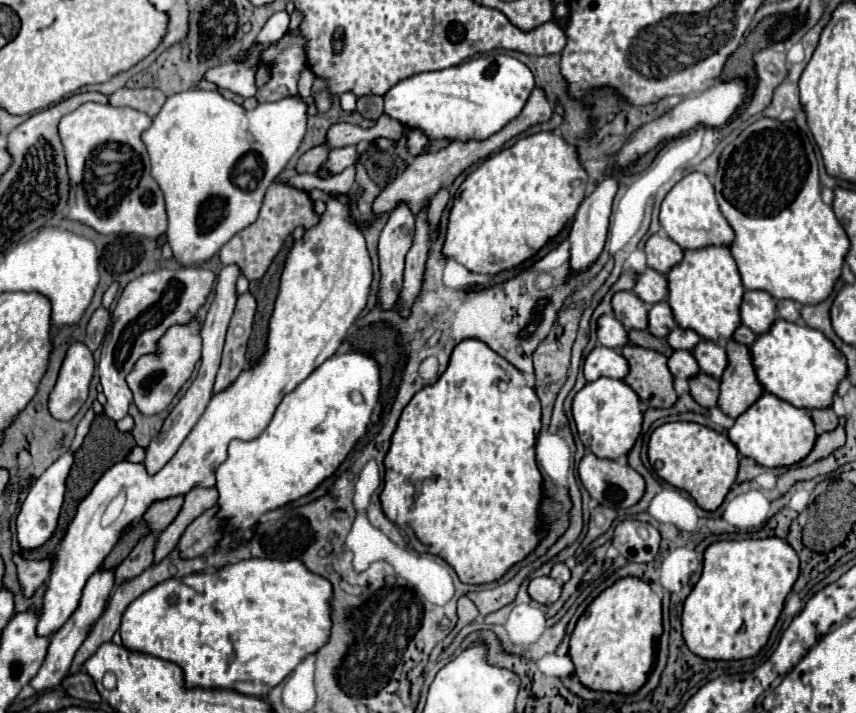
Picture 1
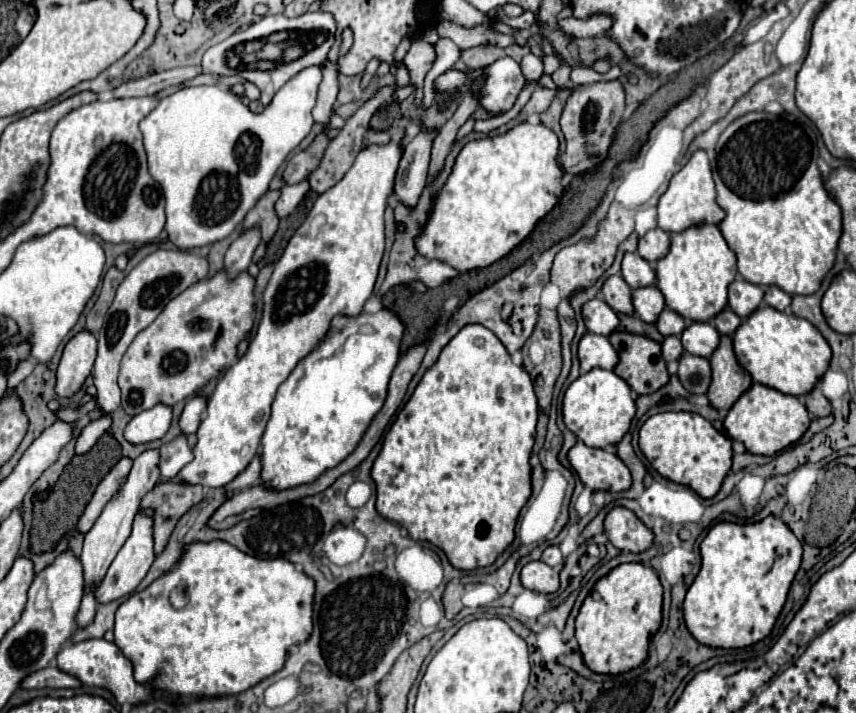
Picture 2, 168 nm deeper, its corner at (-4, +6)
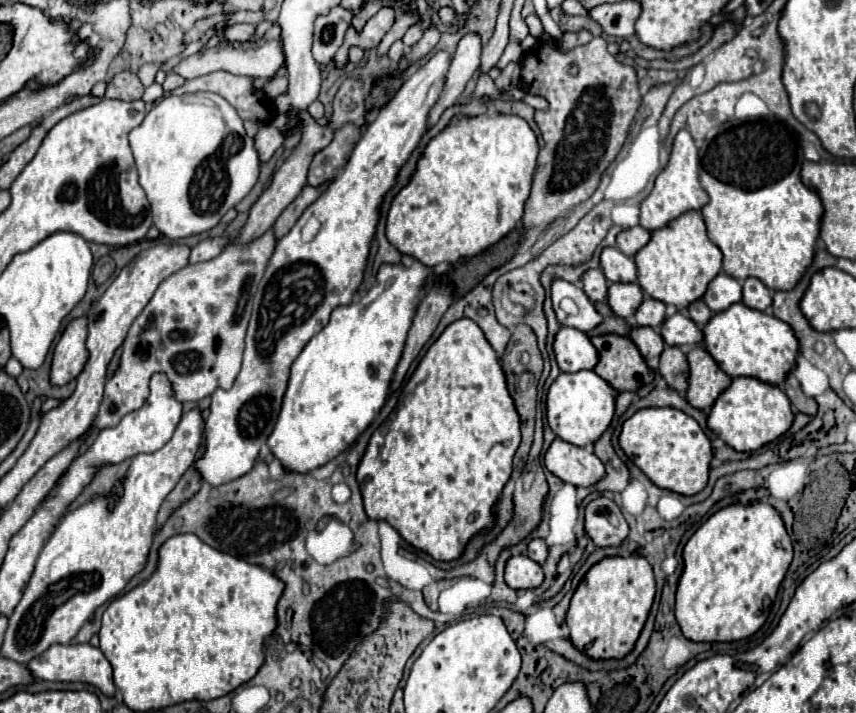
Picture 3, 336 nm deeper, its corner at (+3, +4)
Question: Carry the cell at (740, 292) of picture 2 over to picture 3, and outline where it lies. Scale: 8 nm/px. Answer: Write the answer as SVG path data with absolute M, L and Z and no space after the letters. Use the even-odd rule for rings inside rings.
M719 272L707 286L707 292L703 294L703 302L711 312L721 312L723 308L729 308L731 304L739 302L739 280L733 276L727 276L725 272Z

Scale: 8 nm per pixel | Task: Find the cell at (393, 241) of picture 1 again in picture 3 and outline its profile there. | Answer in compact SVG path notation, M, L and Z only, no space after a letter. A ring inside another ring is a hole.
M465 32L465 36L461 38L461 42L457 46L455 56L453 56L443 96L439 98L439 104L435 104L435 108L431 110L429 126L433 126L439 120L439 116L443 114L445 108L449 108L451 104L455 104L459 100L459 96L465 90L471 76L475 72L479 72L479 68L481 68L481 50L483 50L481 36L477 32Z

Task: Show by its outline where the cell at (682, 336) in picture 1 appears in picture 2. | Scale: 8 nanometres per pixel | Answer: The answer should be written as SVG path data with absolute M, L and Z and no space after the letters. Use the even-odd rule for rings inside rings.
M666 308L660 314L656 326L658 326L658 330L660 330L662 336L680 336L682 330L686 330L688 324L686 324L686 320L680 314L674 314L674 310Z

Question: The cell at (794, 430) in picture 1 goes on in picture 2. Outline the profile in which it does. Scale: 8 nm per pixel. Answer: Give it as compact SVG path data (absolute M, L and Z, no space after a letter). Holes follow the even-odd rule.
M752 384L752 388L742 394L742 398L730 408L724 430L732 440L738 440L746 446L748 452L760 456L776 456L790 444L798 442L810 426L810 414L806 406L796 396L786 396L764 384Z

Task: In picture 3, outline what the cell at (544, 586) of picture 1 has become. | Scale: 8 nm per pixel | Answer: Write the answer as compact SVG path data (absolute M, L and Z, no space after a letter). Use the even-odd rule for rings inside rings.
M511 556L505 564L505 582L513 590L537 588L543 582L543 570L529 556Z

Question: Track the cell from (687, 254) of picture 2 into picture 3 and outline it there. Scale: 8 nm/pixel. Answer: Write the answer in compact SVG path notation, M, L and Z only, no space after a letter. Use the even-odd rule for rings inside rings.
M689 210L667 226L653 230L651 240L635 254L637 282L647 296L683 310L703 296L707 284L721 272L721 260L721 250L707 238L701 212Z

